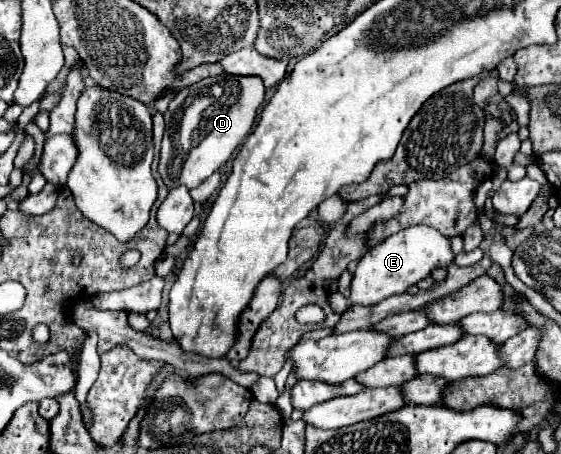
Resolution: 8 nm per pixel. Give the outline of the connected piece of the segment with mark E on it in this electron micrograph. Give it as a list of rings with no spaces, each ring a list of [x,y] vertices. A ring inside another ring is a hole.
[[[409,226],[389,238],[385,238],[379,246],[373,246],[357,264],[351,280],[351,293],[345,298],[338,292],[329,294],[331,308],[338,314],[344,313],[351,305],[375,306],[381,300],[407,292],[413,284],[431,274],[437,266],[449,266],[453,262],[453,252],[449,246],[449,238],[439,234],[429,226]]]

